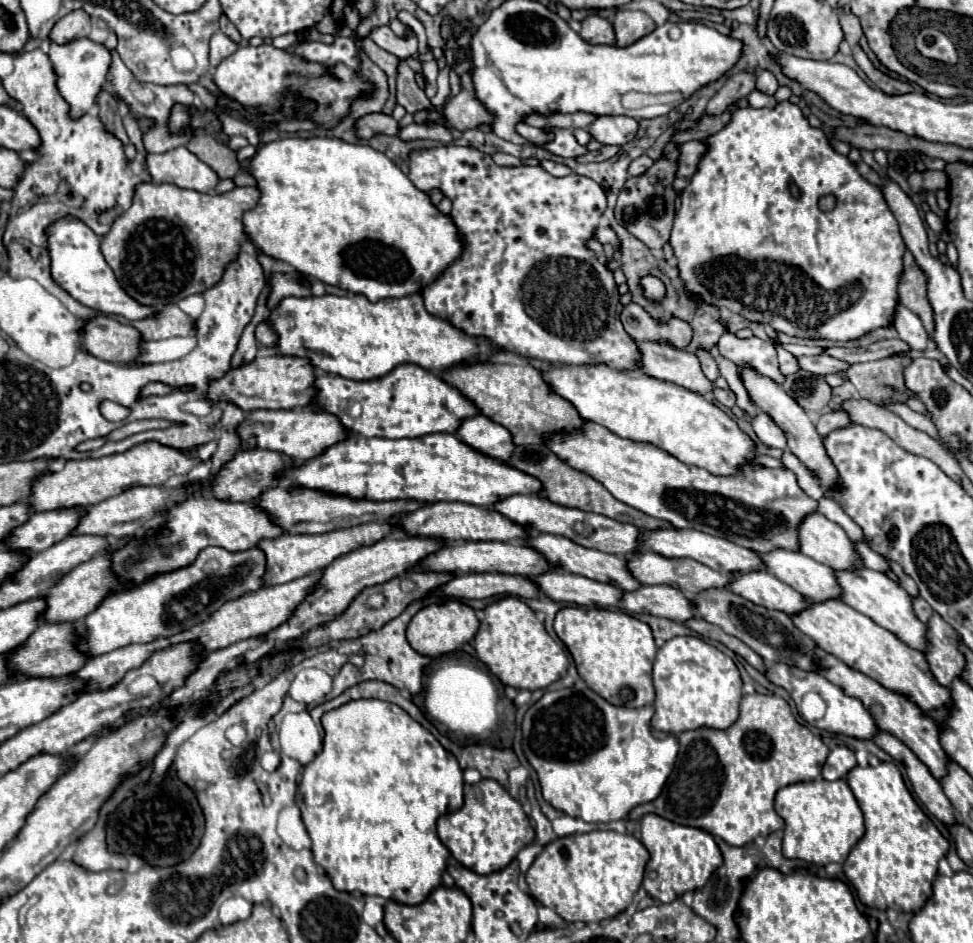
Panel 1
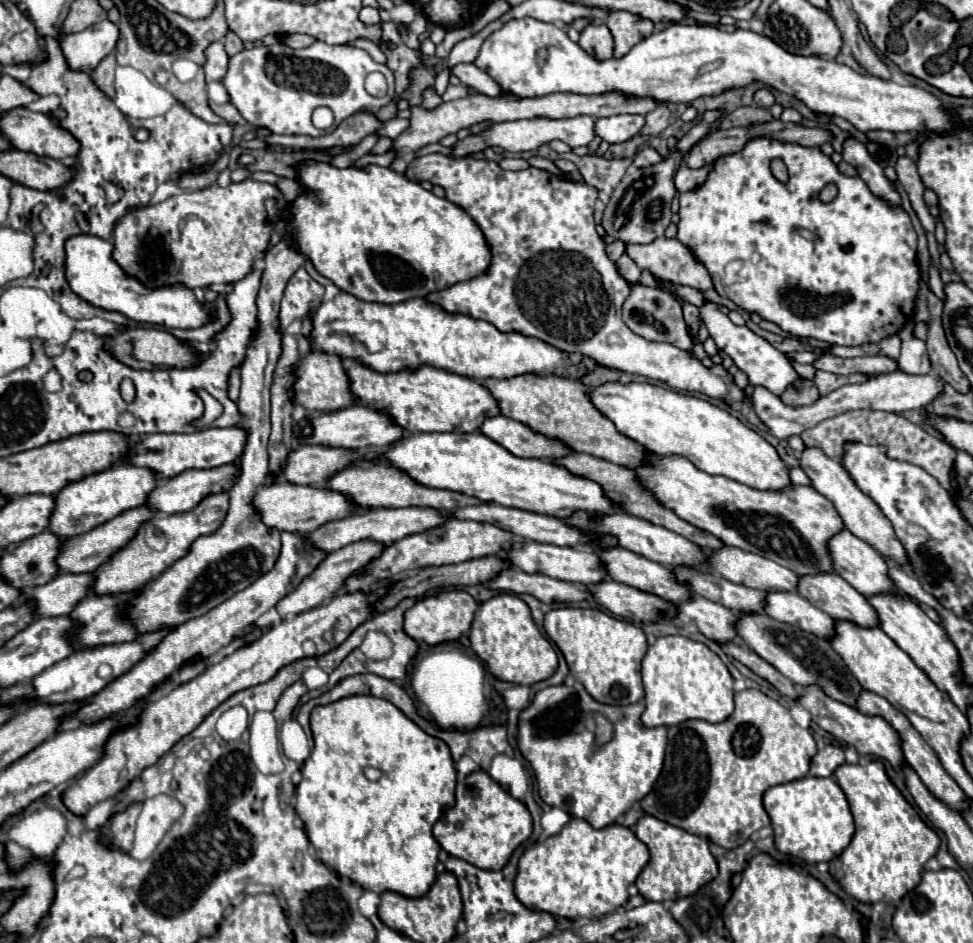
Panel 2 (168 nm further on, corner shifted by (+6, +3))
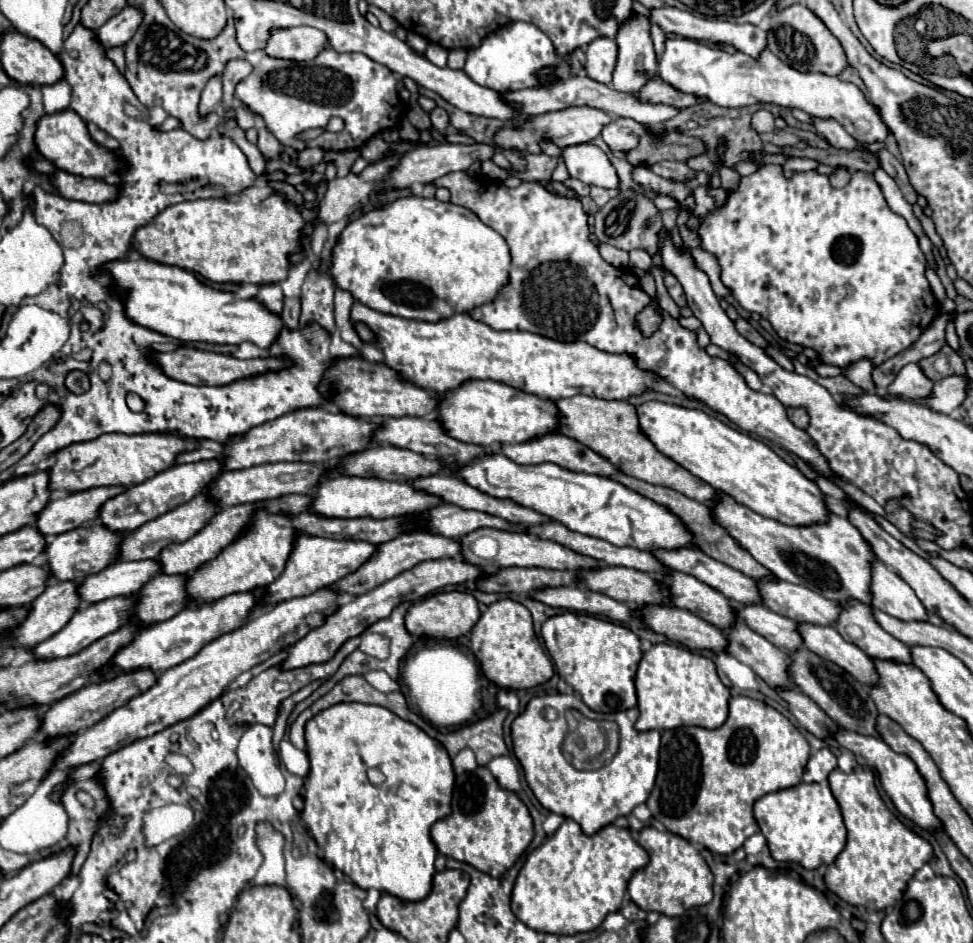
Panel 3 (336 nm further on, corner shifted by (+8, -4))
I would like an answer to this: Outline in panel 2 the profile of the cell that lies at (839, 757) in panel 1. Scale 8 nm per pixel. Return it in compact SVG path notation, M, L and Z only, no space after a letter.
M827 745L825 749L817 751L817 755L811 759L811 769L809 775L815 777L831 777L833 771L845 763L845 755L839 747Z

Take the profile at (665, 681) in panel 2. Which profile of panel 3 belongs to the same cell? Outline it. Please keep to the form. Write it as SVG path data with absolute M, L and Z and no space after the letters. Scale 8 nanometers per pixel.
M655 644L639 662L635 686L641 712L635 724L637 730L669 730L679 726L719 728L727 720L731 692L719 680L715 664L703 654L695 654L675 644Z

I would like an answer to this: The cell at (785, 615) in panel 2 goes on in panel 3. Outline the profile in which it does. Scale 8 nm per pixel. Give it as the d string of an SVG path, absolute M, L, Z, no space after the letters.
M799 622L797 630L803 638L803 644L819 654L825 660L835 662L851 676L855 676L861 684L871 686L877 680L873 660L855 644L841 638L841 634L833 626L821 626L811 622Z

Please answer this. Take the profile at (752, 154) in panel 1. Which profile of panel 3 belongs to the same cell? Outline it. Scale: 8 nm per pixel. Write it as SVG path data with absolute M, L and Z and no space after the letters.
M765 164L765 166L757 168L753 174L743 176L739 186L729 192L725 204L721 208L713 208L701 220L697 236L699 236L701 248L717 258L717 262L721 266L721 282L731 290L733 298L747 312L757 312L759 316L769 320L771 326L775 328L775 332L779 334L779 338L817 350L821 356L821 362L825 362L825 364L847 366L861 358L871 358L875 364L881 364L887 358L891 358L891 356L899 354L901 350L905 350L907 346L911 346L923 334L923 330L933 322L933 318L937 316L937 310L939 310L935 296L931 292L931 286L925 278L925 254L921 252L921 248L917 244L917 236L907 226L905 218L895 214L889 208L879 184L867 172L853 172L849 184L845 188L837 190L829 184L829 178L825 174L819 174L817 170L795 172L791 178L787 178L779 164Z

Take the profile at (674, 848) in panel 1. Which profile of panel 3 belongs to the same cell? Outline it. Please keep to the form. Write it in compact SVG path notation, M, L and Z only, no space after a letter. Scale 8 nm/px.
M645 826L639 832L639 844L647 850L651 860L645 868L633 874L627 892L641 910L655 910L665 916L681 916L685 910L707 904L713 898L713 874L689 840L657 826Z

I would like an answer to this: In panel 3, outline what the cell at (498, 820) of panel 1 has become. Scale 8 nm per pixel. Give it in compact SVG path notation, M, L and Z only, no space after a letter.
M479 766L473 772L457 776L453 812L431 826L431 840L443 856L465 862L489 876L501 876L533 840L533 822L517 794L501 790L493 774L485 766Z

